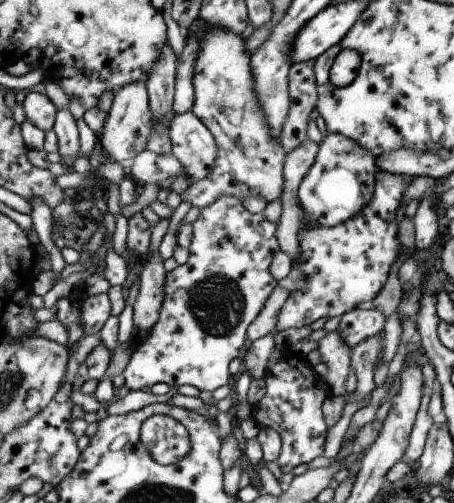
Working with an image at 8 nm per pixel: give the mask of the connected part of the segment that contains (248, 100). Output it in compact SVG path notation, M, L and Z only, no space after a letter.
M197 19L190 30L190 33L199 28L206 31L202 38L202 51L196 66L194 80L196 101L192 112L213 133L219 152L212 173L206 179L199 182L195 181L181 195L184 201L191 204L192 207L201 209L216 203L223 195L236 196L241 201L243 197L247 196L258 196L266 200L266 203L274 199L282 201L287 152L284 151L280 139L275 140L270 135L265 113L262 111L261 103L258 101L255 92L255 79L251 68L252 56L247 52L246 40L241 35L229 31L209 30L206 25L200 19Z

